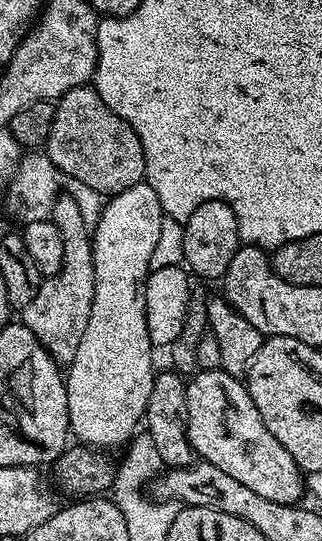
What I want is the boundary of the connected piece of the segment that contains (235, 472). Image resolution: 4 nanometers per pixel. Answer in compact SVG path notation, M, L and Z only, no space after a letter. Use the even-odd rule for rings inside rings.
M221 368L199 370L187 382L186 399L182 404L188 422L188 438L197 458L214 463L214 467L226 471L226 475L238 479L238 483L250 487L250 491L257 495L262 495L262 499L270 499L270 503L296 505L299 497L305 496L305 474L290 455L290 451L286 451L286 447L282 447L282 443L278 443L278 439L270 435L270 427L262 423L262 415L258 415L258 407L254 407L254 399L250 399L248 386L240 377L231 377Z

